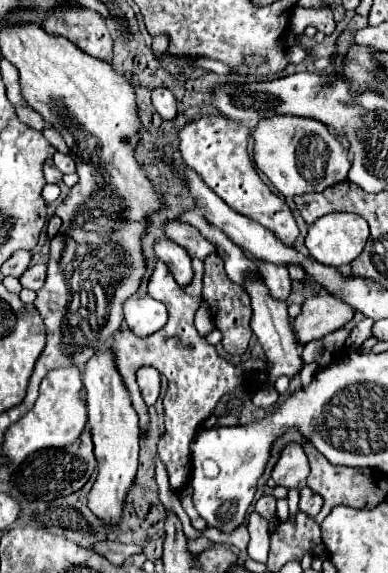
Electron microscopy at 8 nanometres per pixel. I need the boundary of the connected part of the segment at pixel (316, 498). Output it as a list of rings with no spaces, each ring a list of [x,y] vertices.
[[[305,486],[305,488],[301,488],[299,510],[303,510],[307,516],[317,516],[317,514],[319,514],[319,510],[321,510],[321,506],[323,506],[323,498],[321,498],[317,492],[309,490],[307,486]]]

